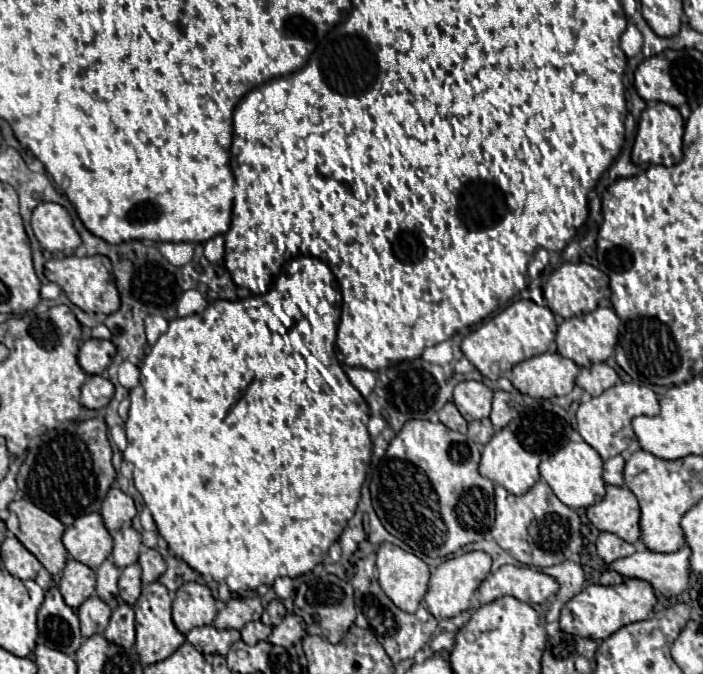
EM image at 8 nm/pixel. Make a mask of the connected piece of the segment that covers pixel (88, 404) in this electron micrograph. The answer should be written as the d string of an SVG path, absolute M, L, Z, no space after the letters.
M89 375L87 381L81 387L79 403L85 409L101 409L101 407L105 407L111 401L113 391L115 391L113 383L107 377L103 377L103 375Z

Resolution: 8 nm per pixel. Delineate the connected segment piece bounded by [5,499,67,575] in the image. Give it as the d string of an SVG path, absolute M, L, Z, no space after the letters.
M19 499L19 501L9 503L9 519L5 521L5 525L23 543L23 547L29 549L39 559L39 563L51 575L57 575L57 573L63 571L65 561L67 561L67 551L65 551L65 547L61 543L61 535L63 535L65 527L63 527L63 523L59 519L55 519L47 511L39 509L35 503L31 503L27 499Z

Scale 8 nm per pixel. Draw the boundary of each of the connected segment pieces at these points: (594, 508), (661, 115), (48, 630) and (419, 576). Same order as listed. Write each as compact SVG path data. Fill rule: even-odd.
M605 485L605 497L587 509L589 521L599 531L615 533L627 543L639 539L639 505L627 487Z
M651 103L639 119L639 129L637 129L637 137L633 143L633 153L631 159L635 165L665 165L671 167L675 163L681 161L683 153L683 117L679 115L679 111L667 103Z
M49 589L45 593L45 601L39 609L39 639L47 647L67 653L75 657L75 651L81 647L81 633L79 633L79 619L71 607L63 601L57 589Z
M381 543L377 551L379 585L383 593L403 611L415 613L429 581L429 567L413 553Z

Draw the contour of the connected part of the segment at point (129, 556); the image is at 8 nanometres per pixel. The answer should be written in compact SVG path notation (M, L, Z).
M125 527L119 529L113 535L113 553L111 553L111 561L117 567L127 567L137 563L139 557L139 549L141 549L141 533L135 531L133 527Z

